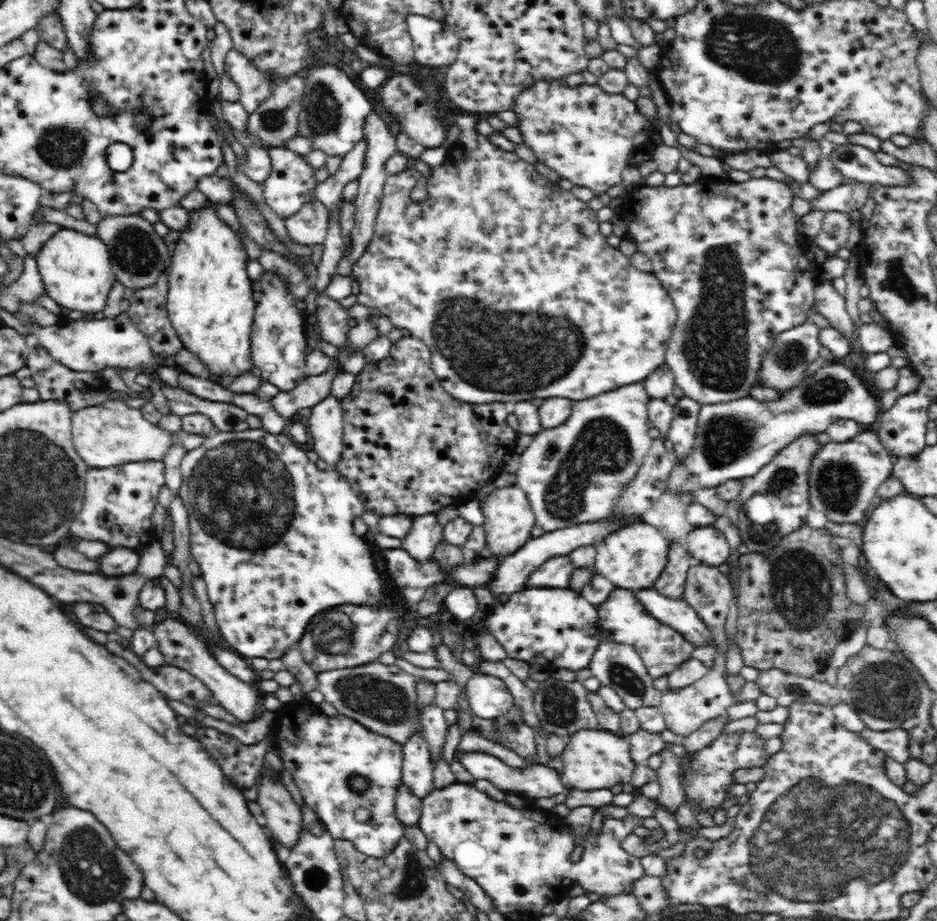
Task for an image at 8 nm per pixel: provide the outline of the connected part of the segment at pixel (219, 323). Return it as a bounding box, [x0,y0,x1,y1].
[167,207,256,378]

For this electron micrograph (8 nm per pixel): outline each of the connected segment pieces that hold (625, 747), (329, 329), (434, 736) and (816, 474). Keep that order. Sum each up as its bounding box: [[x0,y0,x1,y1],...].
[[561,729,637,791],[316,293,350,350],[420,704,449,762],[808,427,893,524]]

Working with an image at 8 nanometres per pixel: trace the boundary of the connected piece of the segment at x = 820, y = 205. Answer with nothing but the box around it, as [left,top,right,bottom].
[810,182,873,213]

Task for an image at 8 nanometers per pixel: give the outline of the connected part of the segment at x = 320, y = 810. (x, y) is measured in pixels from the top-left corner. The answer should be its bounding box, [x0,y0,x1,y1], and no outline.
[272,701,404,856]

